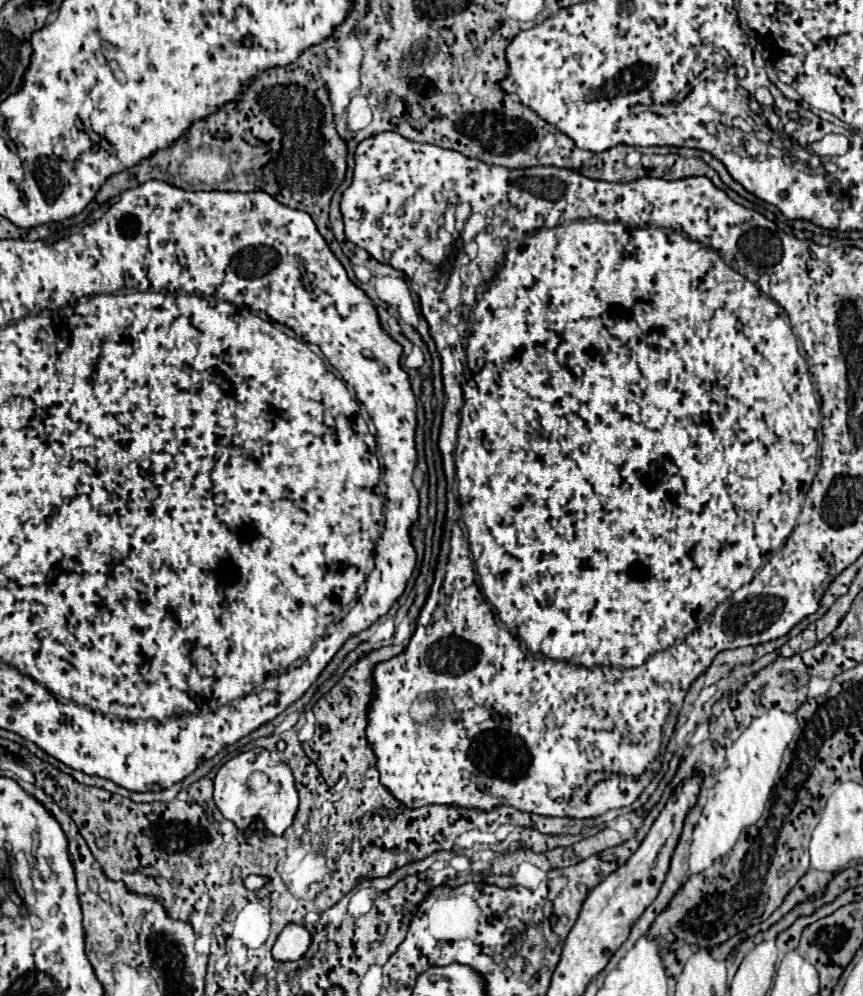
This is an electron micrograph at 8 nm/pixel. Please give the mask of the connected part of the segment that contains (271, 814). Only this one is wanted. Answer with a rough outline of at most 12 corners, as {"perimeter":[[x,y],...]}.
{"perimeter":[[254,748],[216,774],[214,802],[248,834],[281,836],[299,797],[290,768]]}

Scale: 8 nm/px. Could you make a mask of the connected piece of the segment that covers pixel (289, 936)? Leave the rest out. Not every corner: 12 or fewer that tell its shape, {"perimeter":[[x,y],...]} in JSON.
{"perimeter":[[288,924],[272,948],[276,960],[298,960],[310,946],[310,932]]}

